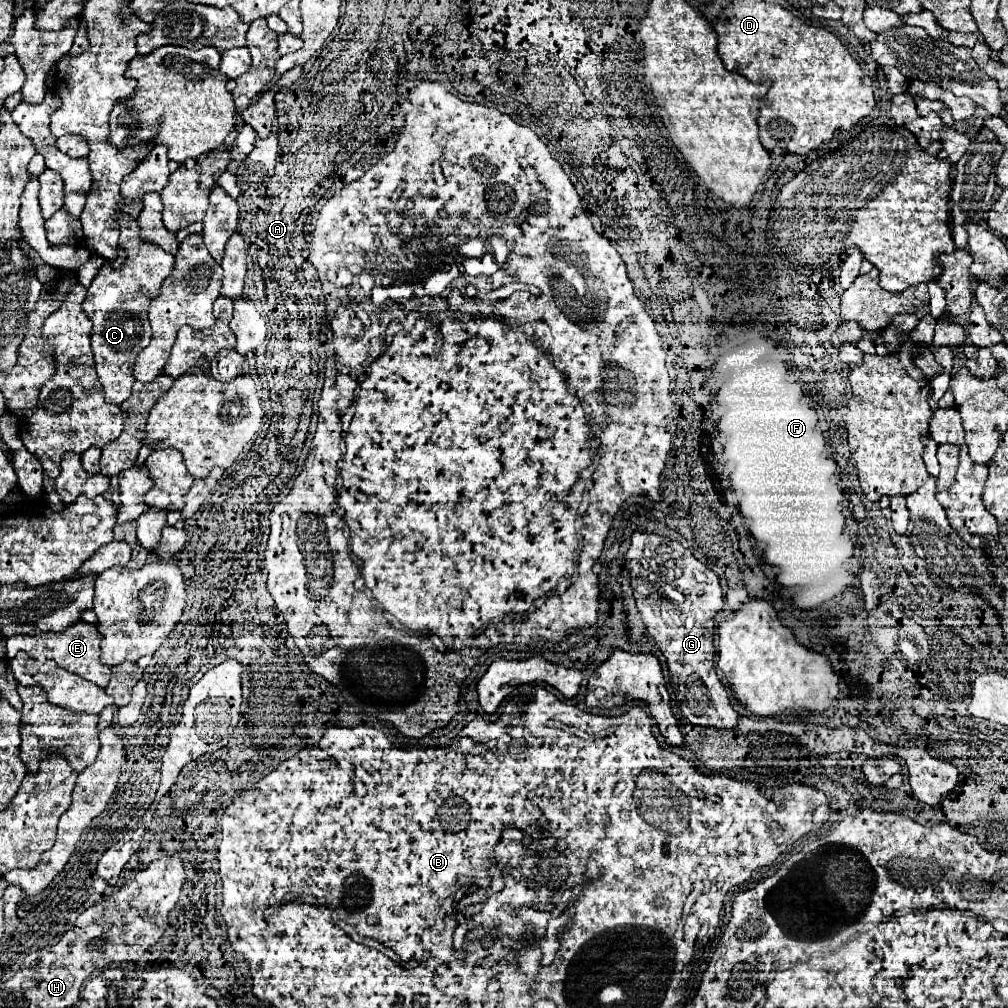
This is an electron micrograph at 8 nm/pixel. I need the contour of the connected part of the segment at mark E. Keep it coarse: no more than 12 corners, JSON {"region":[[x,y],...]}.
{"region":[[79,620],[61,632],[7,638],[27,652],[105,688],[101,634]]}

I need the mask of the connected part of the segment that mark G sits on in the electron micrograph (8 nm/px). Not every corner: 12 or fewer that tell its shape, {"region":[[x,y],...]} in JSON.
{"region":[[639,530],[625,567],[681,714],[739,728],[715,668],[719,576]]}

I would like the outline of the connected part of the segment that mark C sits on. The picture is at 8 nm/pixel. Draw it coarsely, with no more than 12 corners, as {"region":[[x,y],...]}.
{"region":[[119,214],[119,270],[83,300],[105,400],[129,398],[149,302],[175,258]]}

